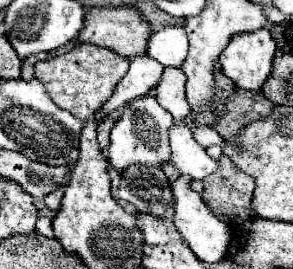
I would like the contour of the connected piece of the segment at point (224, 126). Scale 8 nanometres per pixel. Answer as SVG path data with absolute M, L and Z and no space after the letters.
M234 88L226 100L226 114L218 122L210 122L210 126L222 134L224 140L234 140L234 136L246 124L266 118L272 108L274 104L264 96L264 92L246 92L242 88Z

